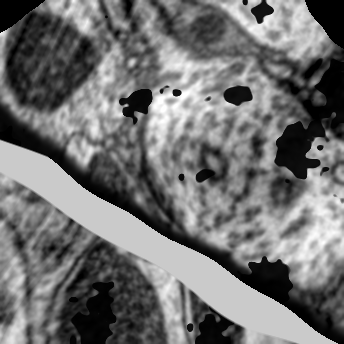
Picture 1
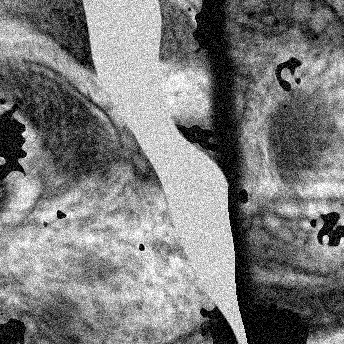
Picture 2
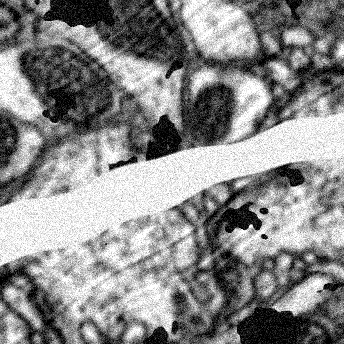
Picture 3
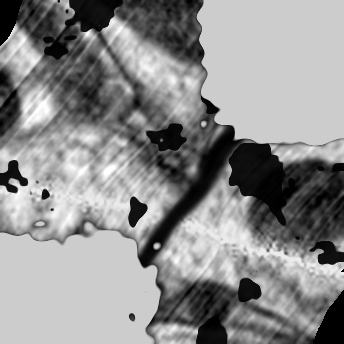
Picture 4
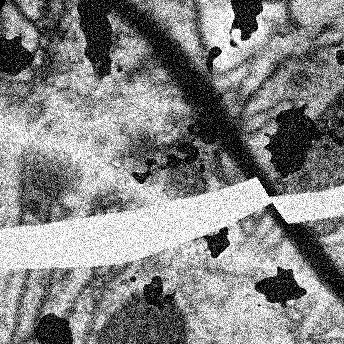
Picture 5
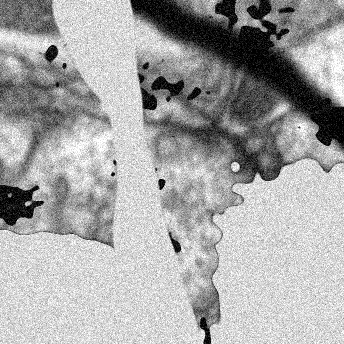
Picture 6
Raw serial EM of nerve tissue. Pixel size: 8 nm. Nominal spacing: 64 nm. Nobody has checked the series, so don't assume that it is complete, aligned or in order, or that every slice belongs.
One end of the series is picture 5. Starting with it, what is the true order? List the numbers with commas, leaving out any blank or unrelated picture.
5, 6, 4, 1, 2, 3

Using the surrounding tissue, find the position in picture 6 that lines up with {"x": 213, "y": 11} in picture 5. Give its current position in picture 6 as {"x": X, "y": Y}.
{"x": 5, "y": 158}

